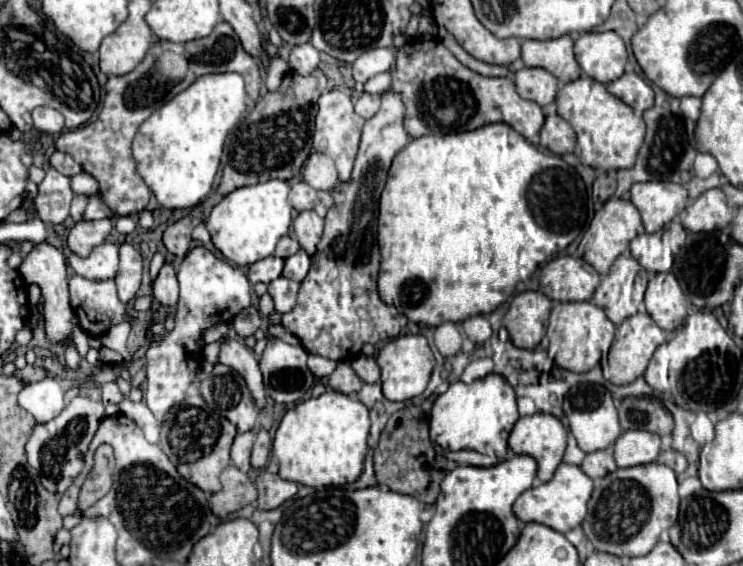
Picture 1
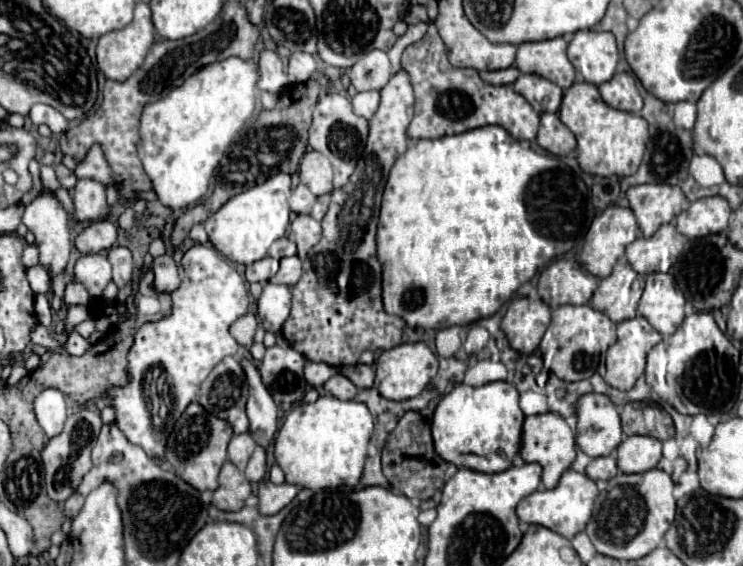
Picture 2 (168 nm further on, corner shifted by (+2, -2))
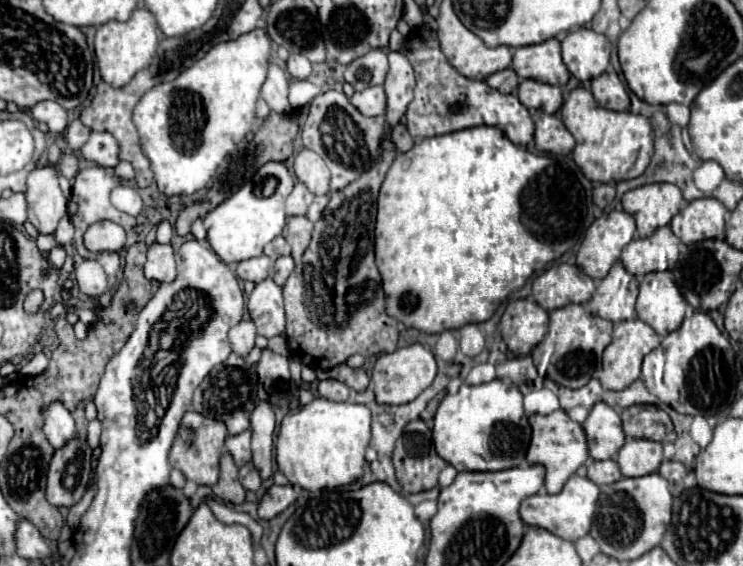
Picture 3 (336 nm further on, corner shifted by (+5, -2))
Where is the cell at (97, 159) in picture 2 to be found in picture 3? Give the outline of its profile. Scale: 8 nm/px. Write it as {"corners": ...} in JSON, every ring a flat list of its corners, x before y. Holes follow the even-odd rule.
{"corners":[[91,133,89,141,81,147,81,157,85,161,91,161,99,167,115,167,119,163,117,159,119,147,111,133]]}

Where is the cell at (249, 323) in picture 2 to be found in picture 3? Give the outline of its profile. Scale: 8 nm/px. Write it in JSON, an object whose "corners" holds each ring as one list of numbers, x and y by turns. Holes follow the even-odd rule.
{"corners":[[251,319,239,321,229,331,229,341,231,341,233,351,241,357,247,357,247,353,255,347,255,335,257,335,255,333,255,323]]}

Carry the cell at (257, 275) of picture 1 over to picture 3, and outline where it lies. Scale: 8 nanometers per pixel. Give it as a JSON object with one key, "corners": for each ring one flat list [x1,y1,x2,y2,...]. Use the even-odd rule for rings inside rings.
{"corners":[[261,255,261,257,253,257,253,259,247,259,247,261,241,261,237,265,237,277,243,279,243,281,253,281,253,283,259,283,263,279,267,279,273,271,273,259,269,259,267,255]]}

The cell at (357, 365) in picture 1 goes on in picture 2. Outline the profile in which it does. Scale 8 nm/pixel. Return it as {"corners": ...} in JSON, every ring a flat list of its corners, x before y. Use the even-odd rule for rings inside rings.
{"corners":[[350,365,350,367,340,367,338,369,342,375,346,375,358,389,366,389,374,385,374,369,370,365]]}

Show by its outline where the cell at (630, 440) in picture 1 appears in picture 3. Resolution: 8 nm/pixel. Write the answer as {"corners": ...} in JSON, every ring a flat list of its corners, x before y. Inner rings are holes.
{"corners":[[629,439,617,455,617,465,625,477,655,473,663,461,663,445,649,439]]}

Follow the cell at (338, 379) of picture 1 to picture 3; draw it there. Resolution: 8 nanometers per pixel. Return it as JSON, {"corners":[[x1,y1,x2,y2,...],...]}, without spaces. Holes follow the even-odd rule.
{"corners":[[335,379,319,381,319,395,329,401,347,401,349,393,351,393,351,389,341,381,335,381]]}

